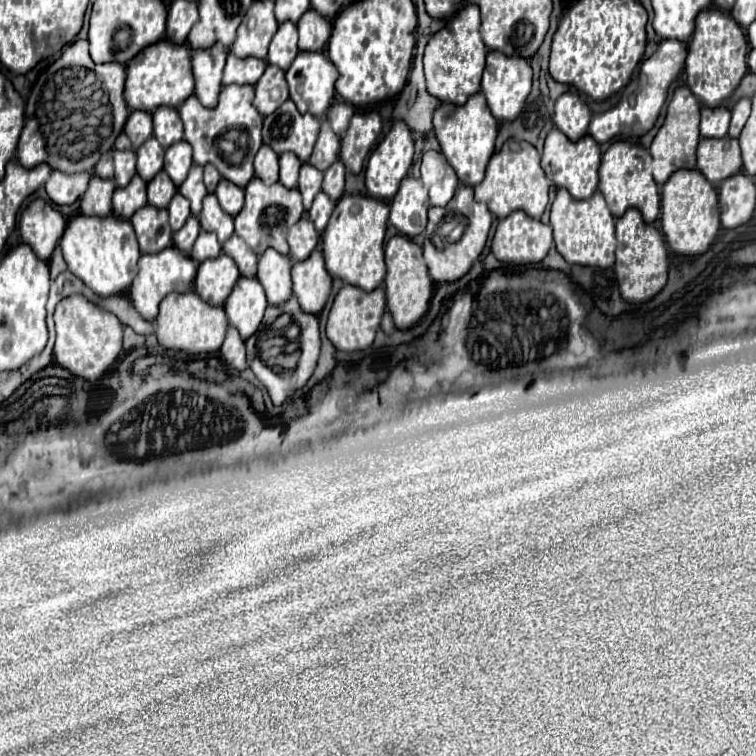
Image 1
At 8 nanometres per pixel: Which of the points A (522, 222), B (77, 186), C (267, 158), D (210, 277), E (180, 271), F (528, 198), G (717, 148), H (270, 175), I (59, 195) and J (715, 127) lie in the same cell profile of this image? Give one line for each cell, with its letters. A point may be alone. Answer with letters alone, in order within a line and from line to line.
A
B I
C H
D
E
F
G
J

